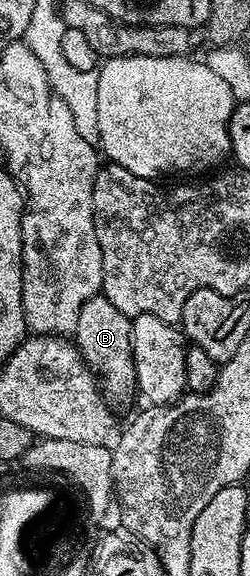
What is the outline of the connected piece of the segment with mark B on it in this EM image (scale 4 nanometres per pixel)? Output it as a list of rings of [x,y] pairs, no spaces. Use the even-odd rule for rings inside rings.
[[[98,294],[83,302],[83,310],[79,310],[79,322],[72,335],[87,366],[103,381],[106,397],[134,395],[137,379],[131,350],[130,317],[115,310],[115,306],[111,306],[111,302],[104,294]]]

